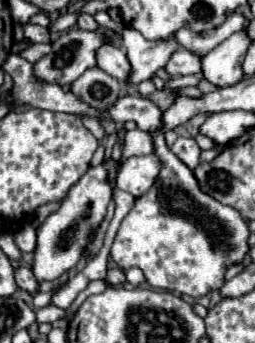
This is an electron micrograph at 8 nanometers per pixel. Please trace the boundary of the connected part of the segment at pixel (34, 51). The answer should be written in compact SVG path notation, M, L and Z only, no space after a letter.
M32 44L32 46L30 46L30 48L26 48L20 56L22 56L22 58L26 58L28 62L32 62L32 64L34 64L34 62L42 60L42 58L50 52L50 48L52 48L50 44Z

